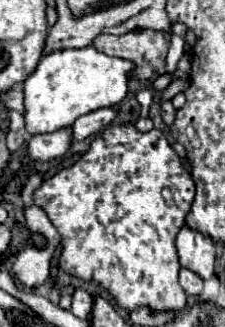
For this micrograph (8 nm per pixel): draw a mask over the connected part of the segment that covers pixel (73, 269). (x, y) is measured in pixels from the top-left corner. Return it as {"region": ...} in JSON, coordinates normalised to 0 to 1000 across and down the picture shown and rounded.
{"region":[[[556,376],[556,382],[476,388],[404,437],[396,462],[333,505],[316,505],[298,517],[271,517],[227,547],[191,554],[191,566],[156,584],[156,627],[191,633],[209,645],[227,682],[271,713],[271,755],[280,755],[271,786],[262,786],[262,817],[271,823],[289,823],[316,841],[342,841],[351,853],[449,865],[502,902],[502,914],[520,920],[520,933],[547,939],[547,945],[564,945],[564,951],[591,951],[591,945],[609,945],[627,933],[653,933],[680,951],[804,951],[804,945],[831,939],[831,902],[822,902],[813,878],[787,859],[804,810],[796,810],[796,786],[787,786],[787,761],[778,761],[778,725],[787,725],[796,700],[822,688],[822,664],[840,651],[840,633],[858,621],[858,602],[867,602],[867,560],[858,560],[849,535],[822,523],[796,474],[760,456],[760,443],[742,437],[742,425],[724,419],[724,407],[716,401],[689,401],[689,394],[662,401],[662,407],[618,407],[591,376]]]}

